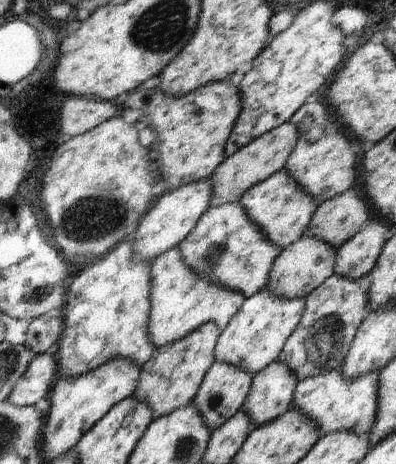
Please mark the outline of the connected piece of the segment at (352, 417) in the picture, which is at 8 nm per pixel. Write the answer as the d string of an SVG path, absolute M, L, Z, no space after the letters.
M341 367L301 380L295 388L291 409L308 416L316 423L320 435L340 431L367 435L377 415L377 388L379 370L355 379L345 379Z

